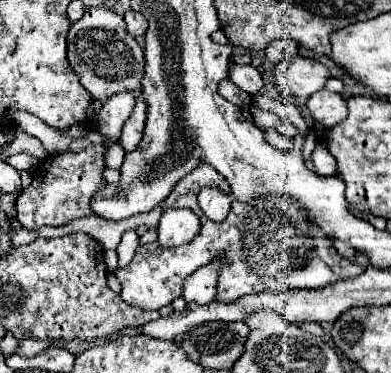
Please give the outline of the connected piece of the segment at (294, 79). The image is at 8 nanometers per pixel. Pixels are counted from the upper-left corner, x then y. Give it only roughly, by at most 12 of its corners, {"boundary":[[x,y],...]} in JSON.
{"boundary":[[295,54],[275,66],[279,90],[305,108],[325,88],[325,64]]}

